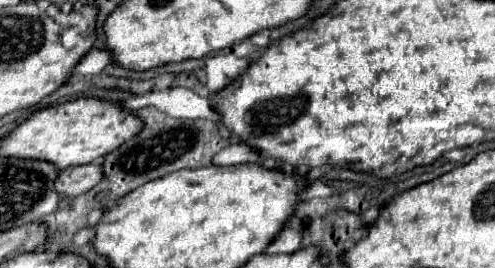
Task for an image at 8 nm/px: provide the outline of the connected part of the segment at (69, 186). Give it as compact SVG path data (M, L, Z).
M93 162L87 166L71 166L67 170L61 170L55 178L55 192L63 198L85 194L93 184L101 180L101 164Z

